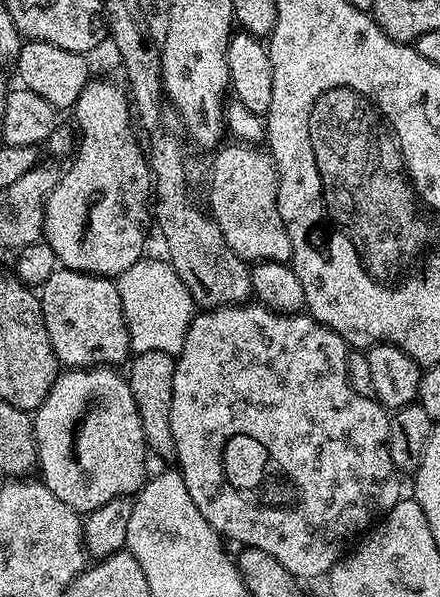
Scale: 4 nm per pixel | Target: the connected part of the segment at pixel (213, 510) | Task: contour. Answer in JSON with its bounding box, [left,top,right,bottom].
[171,302,403,578]

